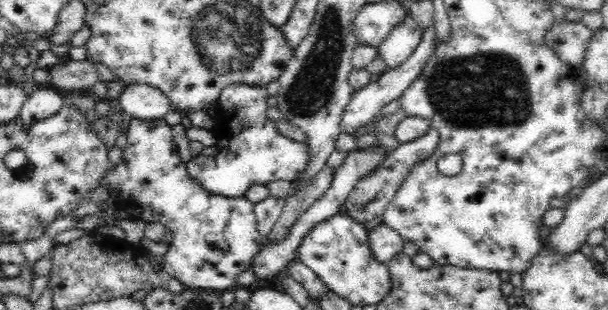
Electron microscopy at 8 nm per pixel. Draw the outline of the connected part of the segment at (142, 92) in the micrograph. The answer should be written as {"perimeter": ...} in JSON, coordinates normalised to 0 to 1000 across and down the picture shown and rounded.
{"perimeter":[[[242,271],[209,274],[192,319],[201,361],[219,384],[265,384],[283,352],[275,306],[265,287]]]}

